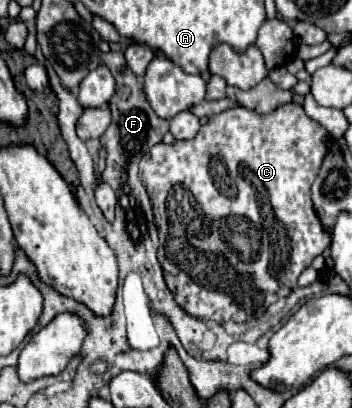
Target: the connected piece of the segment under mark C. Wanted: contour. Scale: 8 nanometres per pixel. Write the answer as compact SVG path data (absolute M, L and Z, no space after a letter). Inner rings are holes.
M285 104L285 106L279 106L275 112L263 116L263 114L257 114L253 110L247 110L247 108L231 108L227 112L221 112L219 116L211 116L209 122L205 126L201 126L199 134L193 138L193 140L177 140L175 144L167 146L163 142L155 144L139 162L139 174L141 174L141 180L147 188L147 194L149 194L149 200L153 204L153 214L155 214L155 224L157 224L157 230L159 230L159 262L161 262L161 268L163 268L163 276L165 276L165 282L167 282L167 288L173 292L175 296L175 302L189 314L189 316L195 316L195 318L201 318L201 320L213 320L213 322L227 322L227 320L237 320L237 322L243 322L243 320L249 320L253 316L261 316L269 304L277 302L279 298L283 296L289 296L293 292L293 288L297 286L297 278L299 274L311 266L313 258L323 254L323 250L331 244L331 234L323 230L315 210L313 210L313 202L311 202L311 184L313 180L317 178L319 174L319 168L321 168L321 162L327 154L327 148L329 148L329 140L331 136L327 134L327 130L311 120L303 106L301 104ZM231 182L235 184L237 188L237 196L231 198Z

